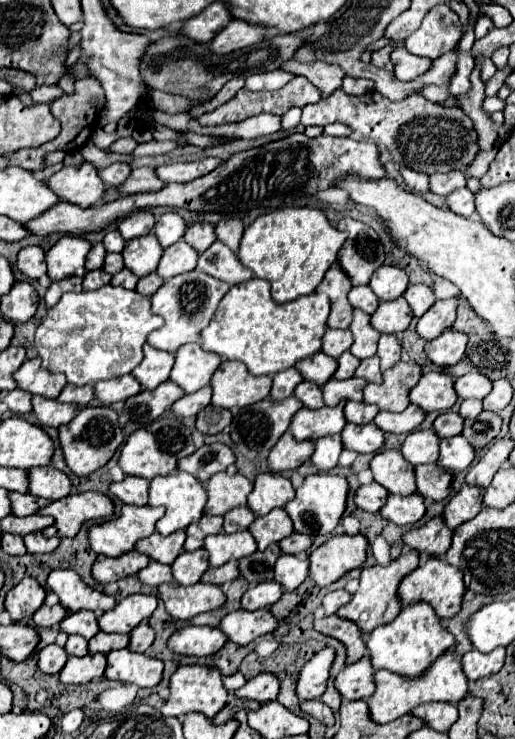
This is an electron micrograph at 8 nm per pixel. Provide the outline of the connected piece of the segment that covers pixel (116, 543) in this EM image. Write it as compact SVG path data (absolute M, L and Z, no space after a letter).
M124 505L122 515L88 529L92 551L104 557L120 557L134 549L138 539L154 533L156 521L164 515L164 507Z

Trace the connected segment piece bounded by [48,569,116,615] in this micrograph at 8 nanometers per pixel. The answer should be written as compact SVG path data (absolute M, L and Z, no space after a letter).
M56 569L48 575L48 587L60 597L60 605L68 613L76 613L80 609L96 611L98 615L114 609L116 601L110 595L104 595L92 587L88 587L74 571Z

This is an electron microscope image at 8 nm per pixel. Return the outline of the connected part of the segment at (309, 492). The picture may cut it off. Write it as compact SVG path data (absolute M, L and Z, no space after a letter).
M330 473L308 475L304 479L304 485L296 489L296 497L284 507L294 523L294 531L310 535L310 537L320 533L322 535L332 533L346 509L346 493L348 493L348 483L340 475L330 475Z

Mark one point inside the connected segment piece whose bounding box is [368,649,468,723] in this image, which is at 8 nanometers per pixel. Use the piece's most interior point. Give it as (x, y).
(445, 681)

